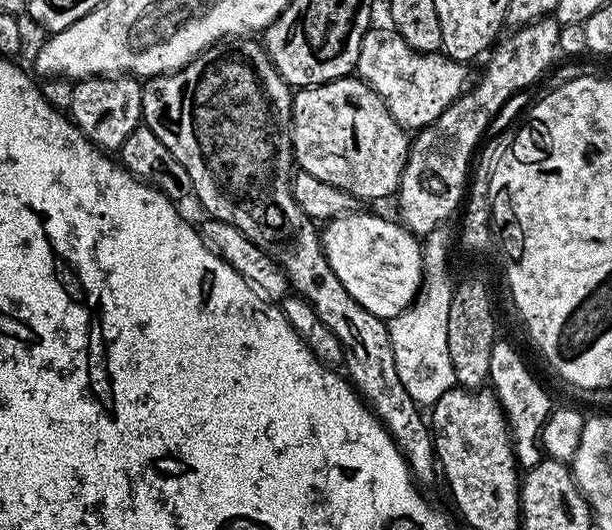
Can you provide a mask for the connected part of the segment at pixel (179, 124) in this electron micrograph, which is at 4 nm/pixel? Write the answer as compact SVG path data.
M243 37L238 40L236 47L227 47L231 45L216 45L202 51L193 61L186 63L180 71L170 71L167 75L150 76L142 84L143 96L141 97L141 109L143 110L142 126L153 129L153 133L157 133L157 137L161 140L161 145L165 145L165 149L169 149L169 153L173 153L173 157L177 157L177 161L181 161L181 165L185 165L185 173L189 173L189 181L191 182L191 191L193 195L199 198L201 206L207 210L206 214L213 219L220 219L229 225L237 225L237 229L241 229L241 233L245 233L245 237L249 237L261 249L265 249L265 253L269 253L269 257L273 257L273 261L277 261L277 265L285 273L290 290L294 292L298 298L302 299L308 307L312 307L317 313L317 317L322 323L327 326L333 333L333 337L337 337L339 344L344 347L343 363L346 378L349 380L352 387L359 392L360 396L365 400L368 407L374 411L377 418L386 427L387 432L391 434L391 438L395 440L399 450L402 451L404 459L407 460L407 466L411 468L412 476L420 484L431 483L437 479L437 460L435 458L435 441L431 433L428 420L421 412L420 404L413 401L413 397L409 397L409 393L405 393L405 385L401 385L401 377L397 377L397 361L393 361L393 345L389 337L389 329L387 323L381 317L377 317L373 313L369 313L369 309L365 309L361 305L357 305L357 301L353 301L353 297L349 297L349 293L345 293L345 285L341 285L341 281L337 281L337 275L333 273L333 269L329 265L329 261L323 255L323 247L321 244L321 235L317 230L316 224L307 215L303 214L301 205L297 205L297 201L291 192L291 176L293 174L293 156L291 154L291 137L289 128L291 126L291 100L293 98L292 88L288 87L287 82L277 73L277 69L271 64L271 58L268 57L267 51L262 45L262 42L256 41L254 38Z

